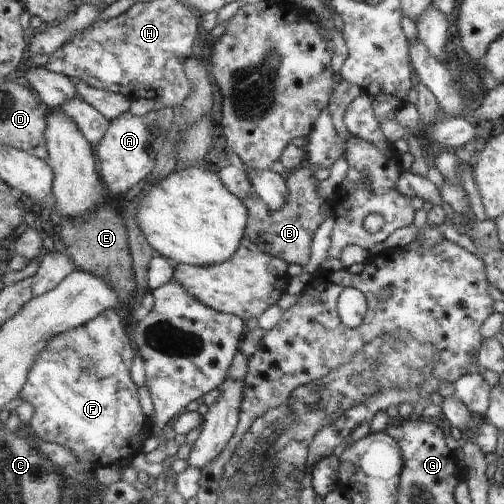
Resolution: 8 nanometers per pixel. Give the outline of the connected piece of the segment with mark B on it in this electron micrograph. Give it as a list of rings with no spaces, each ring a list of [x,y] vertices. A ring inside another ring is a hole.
[[[289,145],[282,154],[280,162],[286,168],[287,188],[289,188],[289,198],[287,204],[273,212],[267,202],[259,194],[243,198],[243,204],[249,210],[249,222],[245,236],[253,240],[257,246],[261,246],[267,254],[285,260],[287,264],[299,264],[301,267],[309,264],[311,258],[311,242],[317,232],[317,228],[329,217],[325,214],[325,202],[328,201],[318,191],[315,182],[319,181],[314,177],[314,170],[307,161],[307,152],[303,147]]]

